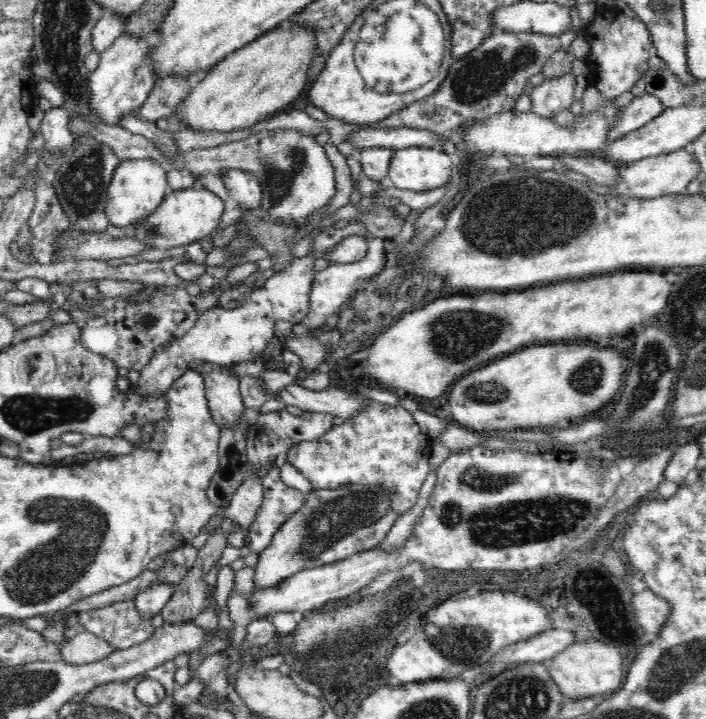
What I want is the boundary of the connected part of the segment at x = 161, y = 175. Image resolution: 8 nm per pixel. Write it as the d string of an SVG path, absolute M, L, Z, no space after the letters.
M151 158L124 159L114 170L104 209L110 224L125 228L125 233L161 204L168 188L167 172Z

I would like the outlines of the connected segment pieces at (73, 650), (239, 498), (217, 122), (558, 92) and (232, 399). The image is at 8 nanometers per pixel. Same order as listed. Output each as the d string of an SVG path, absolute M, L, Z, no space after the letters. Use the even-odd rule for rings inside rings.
M82 631L64 642L60 648L62 660L70 664L88 664L110 656L114 647L95 634Z
M256 472L246 477L246 481L236 490L230 504L224 509L225 518L237 522L245 534L244 550L248 552L250 539L248 532L252 526L264 495L263 483Z
M284 22L272 30L261 34L246 46L235 50L232 54L222 59L210 72L191 90L181 105L178 105L175 114L178 120L194 128L206 132L234 132L242 128L252 128L256 122L270 119L272 115L284 110L294 102L306 84L306 72L312 58L318 55L315 34L311 28L291 26Z
M568 72L559 77L544 79L529 94L530 110L542 117L553 116L561 110L568 109L574 103L574 90L579 86L574 74Z
M192 362L189 369L204 376L209 410L218 427L238 424L240 416L246 411L240 395L241 378L233 374L229 366L212 362Z

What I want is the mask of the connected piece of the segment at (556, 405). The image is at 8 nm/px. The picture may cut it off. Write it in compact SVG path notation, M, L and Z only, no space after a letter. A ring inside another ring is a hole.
M532 346L522 352L503 356L490 366L468 374L458 380L448 396L454 420L473 432L495 434L496 431L550 426L562 418L586 417L588 412L600 410L608 404L623 385L620 352L614 348L590 348L590 346Z

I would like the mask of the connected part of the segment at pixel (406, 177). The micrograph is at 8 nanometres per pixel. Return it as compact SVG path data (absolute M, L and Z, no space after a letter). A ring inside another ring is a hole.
M404 148L394 152L387 181L400 190L434 190L449 182L453 166L441 149Z

